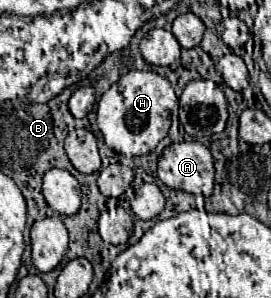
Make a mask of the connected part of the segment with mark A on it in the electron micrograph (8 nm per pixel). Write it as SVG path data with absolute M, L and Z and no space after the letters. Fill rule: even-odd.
M199 141L167 145L157 165L157 177L169 189L181 189L195 195L211 195L213 173L213 157Z

